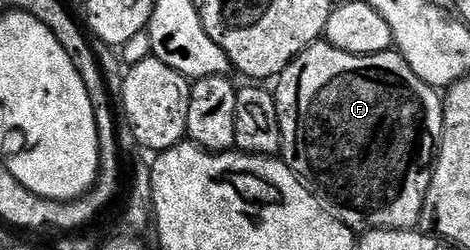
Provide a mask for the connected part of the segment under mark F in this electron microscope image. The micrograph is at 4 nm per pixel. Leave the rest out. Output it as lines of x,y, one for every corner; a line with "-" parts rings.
319,40
310,46
307,50
302,53
298,58
295,58
293,62
290,63
290,67
283,70
280,77
277,79
276,85
278,85
278,90
276,89
276,97
278,99
278,123
282,129
282,154
284,155
284,161
299,178
305,180
319,195
322,194
327,198
325,201
329,203
331,207
336,211
339,218
342,219
343,223
350,227
351,230
355,232
365,232
367,230
413,230
419,224
418,221
422,218
422,209
427,209
428,206
428,195
430,192
430,185
434,179
434,164
438,156
438,151
440,149
440,143
442,141
442,135
446,129
446,108
444,105
444,98
441,93
435,87
430,86
424,80
420,80
420,76
416,76
416,72
412,72
412,68
403,60
401,54
397,52
387,52
384,54
353,54
352,52
344,52
340,48
330,45
329,42
325,40

